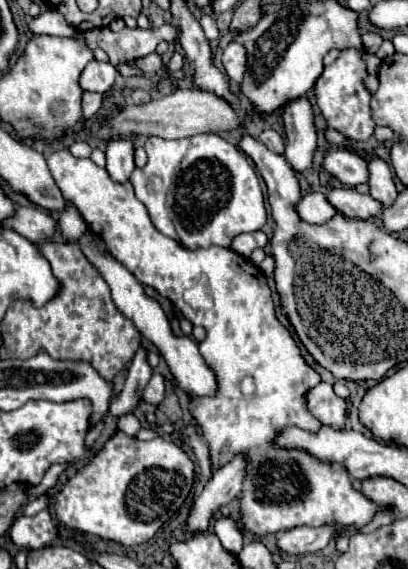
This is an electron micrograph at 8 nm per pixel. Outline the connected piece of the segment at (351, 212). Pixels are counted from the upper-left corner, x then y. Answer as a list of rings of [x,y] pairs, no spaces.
[[[331,189],[327,193],[327,199],[345,217],[371,219],[379,215],[379,211],[383,209],[381,203],[377,203],[377,199],[373,199],[371,195],[361,195],[355,189]]]

